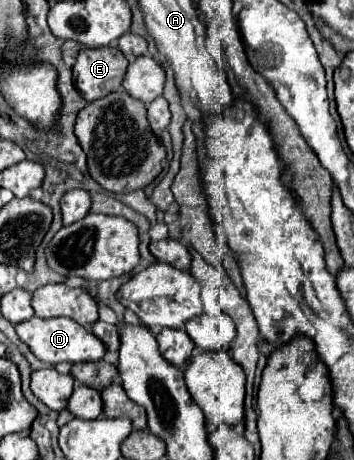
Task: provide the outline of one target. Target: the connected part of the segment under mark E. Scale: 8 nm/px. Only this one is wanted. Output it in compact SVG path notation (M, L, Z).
M114 45L88 49L84 47L74 65L74 85L86 101L102 99L122 85L128 59Z

